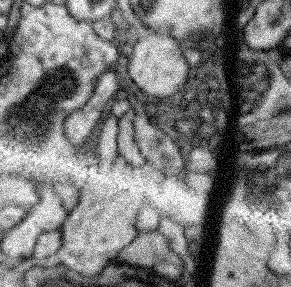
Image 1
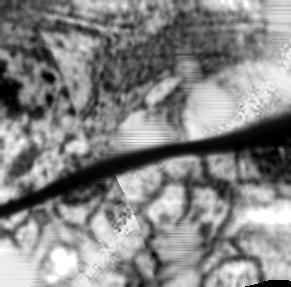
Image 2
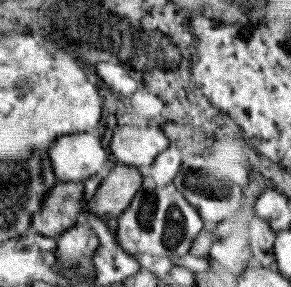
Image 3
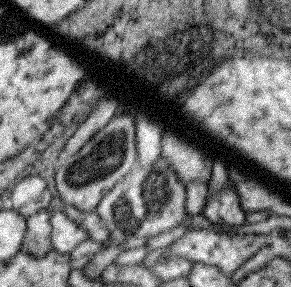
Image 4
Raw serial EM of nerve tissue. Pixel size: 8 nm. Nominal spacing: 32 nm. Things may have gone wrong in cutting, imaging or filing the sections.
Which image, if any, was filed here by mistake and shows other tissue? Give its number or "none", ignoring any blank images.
1

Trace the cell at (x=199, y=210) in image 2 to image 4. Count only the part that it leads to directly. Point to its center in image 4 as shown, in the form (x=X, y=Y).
(x=223, y=208)

